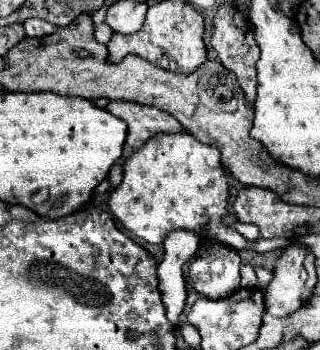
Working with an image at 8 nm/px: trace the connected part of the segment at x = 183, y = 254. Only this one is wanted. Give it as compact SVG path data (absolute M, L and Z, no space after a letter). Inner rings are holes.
M173 231L173 235L165 241L165 257L157 267L157 275L161 299L167 311L165 315L173 325L179 323L179 315L187 301L183 265L197 253L199 243L199 235L193 235L191 231Z

